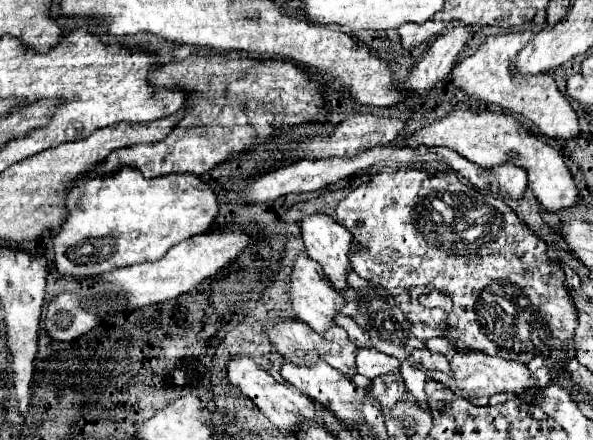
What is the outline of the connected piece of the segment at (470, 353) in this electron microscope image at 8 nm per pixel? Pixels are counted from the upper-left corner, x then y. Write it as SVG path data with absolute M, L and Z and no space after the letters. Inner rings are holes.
M459 349L449 357L449 367L451 373L443 373L439 369L431 371L431 379L445 383L455 395L459 397L481 397L481 395L495 395L495 393L523 393L523 399L533 399L537 397L537 393L541 393L541 389L535 389L533 377L527 369L527 365L517 363L517 361L507 361L501 357L491 357L487 353L475 351L475 349ZM529 389L533 389L531 393L527 393Z

